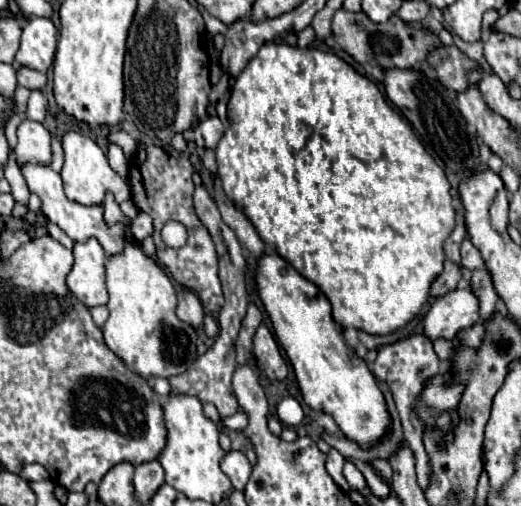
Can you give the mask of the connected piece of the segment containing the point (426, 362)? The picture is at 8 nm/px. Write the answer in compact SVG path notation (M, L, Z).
M409 336L405 340L399 340L395 344L389 344L389 346L383 346L379 350L379 356L373 364L373 372L379 380L385 380L393 392L393 400L395 400L395 406L397 406L397 412L399 412L399 418L401 418L401 424L403 424L403 432L405 432L405 440L409 442L409 448L413 450L413 456L415 456L415 470L417 470L417 482L421 486L421 490L425 490L429 486L429 480L431 480L431 464L429 464L429 456L425 452L425 446L423 446L423 424L421 420L417 418L413 406L415 406L415 400L425 384L427 378L439 374L439 358L433 350L433 344L425 338L425 336Z

